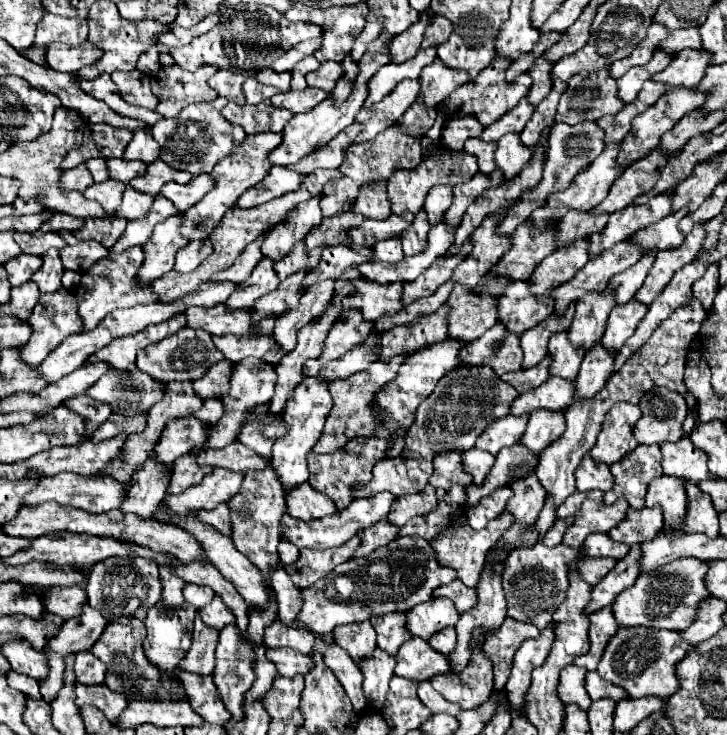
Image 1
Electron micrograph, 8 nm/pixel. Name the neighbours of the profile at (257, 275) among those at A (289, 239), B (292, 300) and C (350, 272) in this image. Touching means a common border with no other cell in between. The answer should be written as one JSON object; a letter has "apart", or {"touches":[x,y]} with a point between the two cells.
{"A":{"touches":[270,258]},"B":{"touches":[266,294]},"C":"apart"}

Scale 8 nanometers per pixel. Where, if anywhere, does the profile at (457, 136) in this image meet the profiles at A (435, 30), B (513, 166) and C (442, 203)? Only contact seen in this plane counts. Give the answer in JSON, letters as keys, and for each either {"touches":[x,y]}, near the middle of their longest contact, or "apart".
{"A":"apart","B":"apart","C":"apart"}

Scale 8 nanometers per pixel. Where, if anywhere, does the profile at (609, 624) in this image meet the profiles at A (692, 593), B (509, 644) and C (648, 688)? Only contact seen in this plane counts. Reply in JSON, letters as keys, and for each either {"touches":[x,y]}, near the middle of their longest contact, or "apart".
{"A":{"touches":[614,616]},"B":"apart","C":{"touches":[605,647]}}

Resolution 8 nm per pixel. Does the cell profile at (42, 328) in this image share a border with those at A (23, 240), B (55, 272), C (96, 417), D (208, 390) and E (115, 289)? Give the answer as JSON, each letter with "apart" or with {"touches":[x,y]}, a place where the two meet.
{"A":"apart","B":{"touches":[51,292]},"C":"apart","D":"apart","E":{"touches":[77,311]}}

